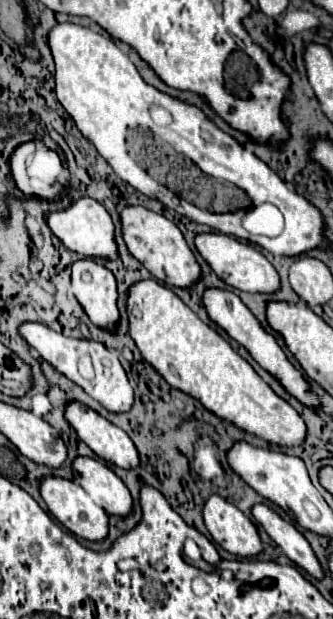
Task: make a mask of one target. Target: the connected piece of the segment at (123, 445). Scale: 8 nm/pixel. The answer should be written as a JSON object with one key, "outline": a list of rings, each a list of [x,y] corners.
{"outline":[[[70,402],[66,406],[66,420],[78,432],[80,440],[86,442],[102,460],[126,470],[140,466],[138,450],[130,436],[94,410],[80,402]]]}

